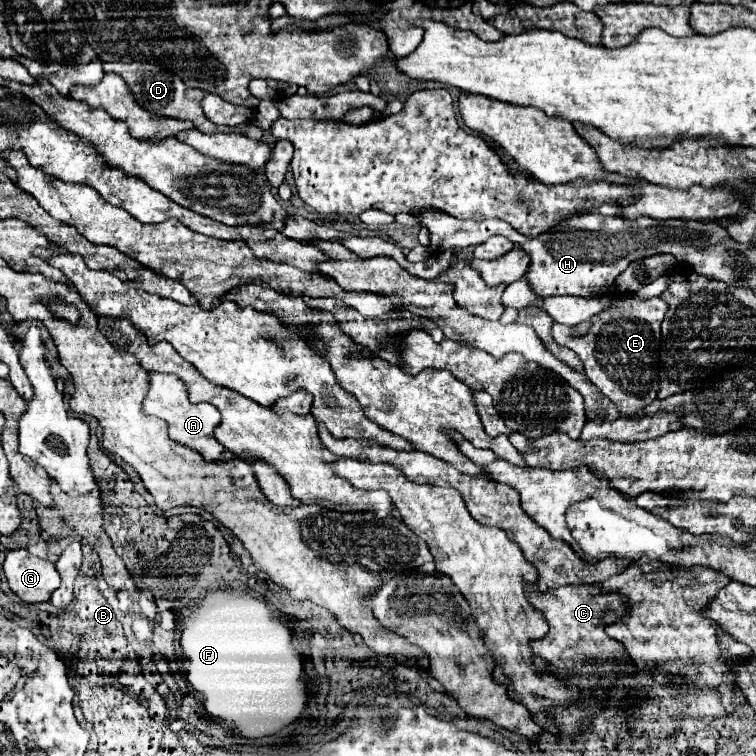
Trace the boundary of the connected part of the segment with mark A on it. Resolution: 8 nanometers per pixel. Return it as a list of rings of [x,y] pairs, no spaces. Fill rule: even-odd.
[[[156,372],[156,374],[148,376],[148,382],[150,382],[150,388],[142,402],[142,410],[144,410],[144,414],[162,418],[168,424],[168,436],[174,442],[178,442],[190,450],[196,450],[208,462],[224,462],[224,460],[234,458],[234,454],[228,450],[222,450],[222,444],[214,438],[214,428],[220,424],[220,412],[216,410],[216,406],[190,404],[188,392],[184,390],[184,382],[180,382],[174,374],[158,374]]]

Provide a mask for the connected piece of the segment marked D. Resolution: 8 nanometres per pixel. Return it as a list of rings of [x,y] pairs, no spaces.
[[[106,62],[104,72],[114,72],[118,76],[122,76],[126,80],[126,84],[130,86],[130,90],[134,92],[138,104],[142,108],[146,108],[148,112],[154,112],[158,116],[172,116],[178,120],[190,120],[194,124],[194,128],[198,128],[200,132],[226,132],[226,130],[230,130],[226,126],[216,126],[214,122],[210,122],[204,116],[202,106],[200,106],[204,92],[184,86],[184,82],[180,82],[180,76],[170,72],[170,70],[164,70],[164,68],[160,68],[156,64],[148,64],[148,62],[130,62],[130,64]]]

